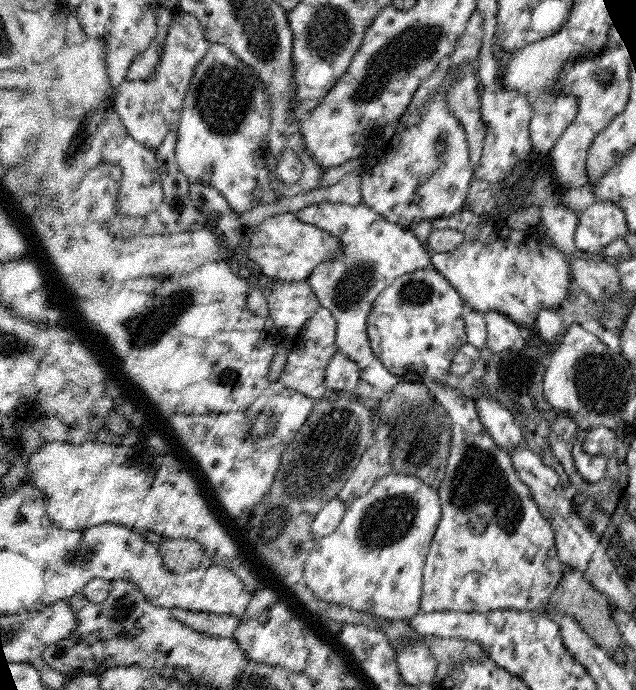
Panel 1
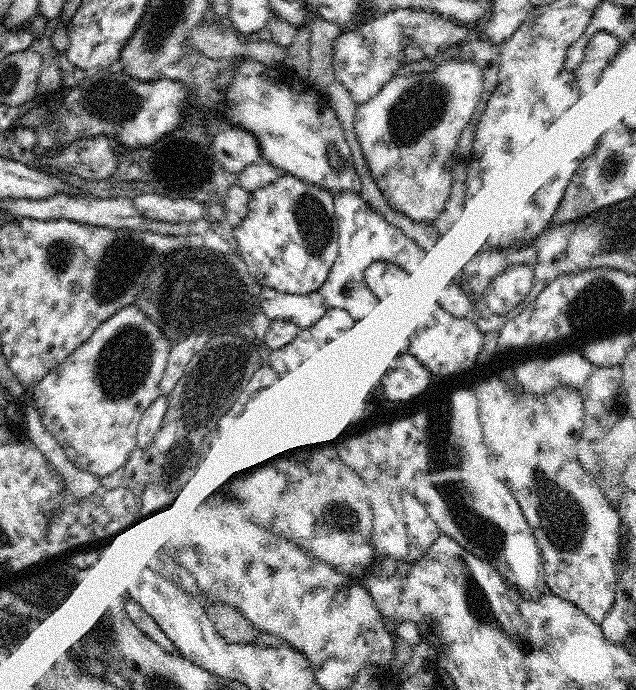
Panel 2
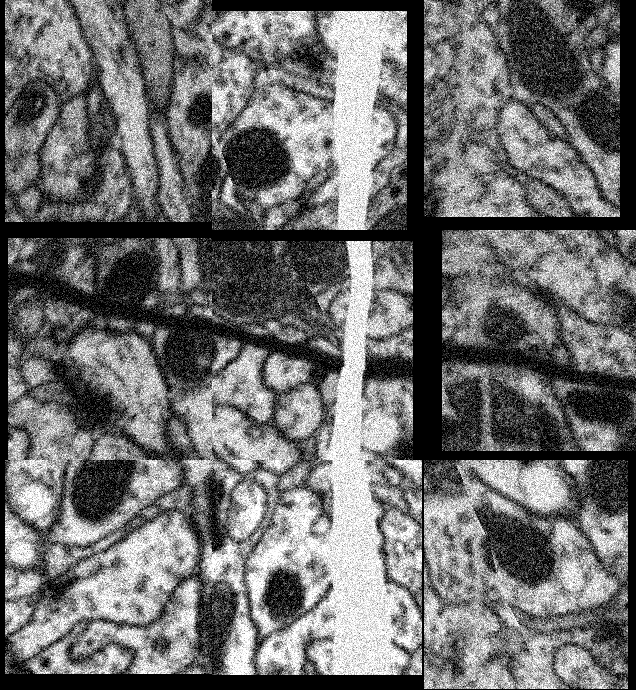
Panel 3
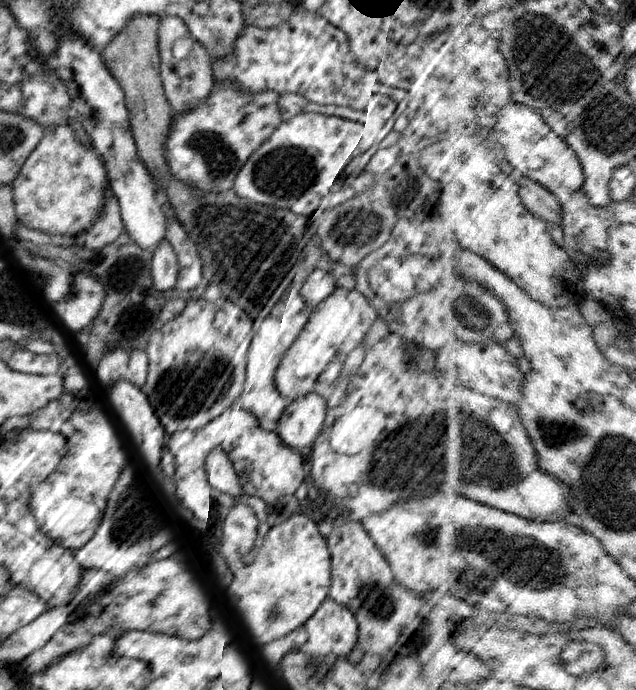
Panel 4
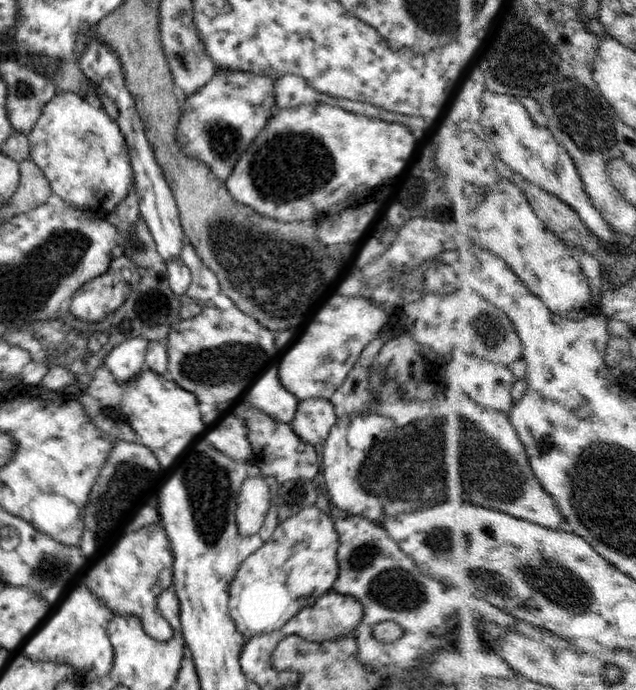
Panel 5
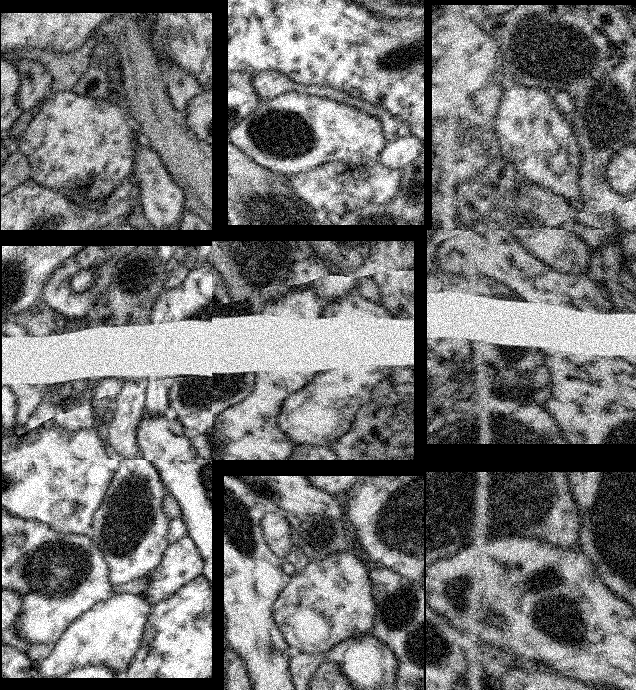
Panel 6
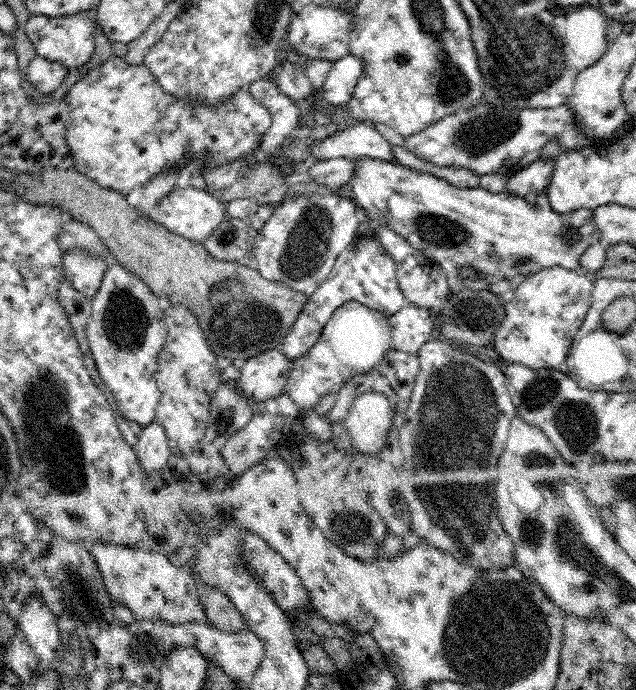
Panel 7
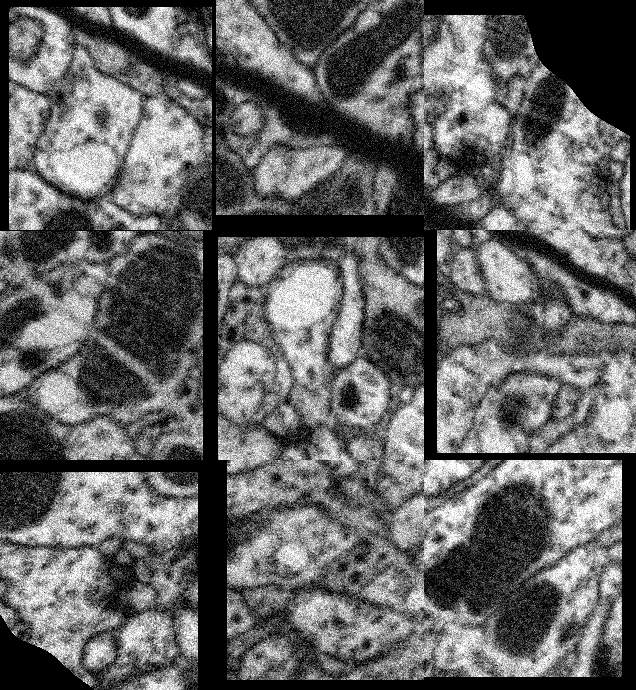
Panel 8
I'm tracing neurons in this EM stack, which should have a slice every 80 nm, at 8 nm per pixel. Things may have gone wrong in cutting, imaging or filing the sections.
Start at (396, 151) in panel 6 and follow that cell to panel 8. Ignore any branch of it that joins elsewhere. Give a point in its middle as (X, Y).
(413, 520)

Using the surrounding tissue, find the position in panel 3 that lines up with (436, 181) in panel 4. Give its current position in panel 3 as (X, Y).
(434, 187)

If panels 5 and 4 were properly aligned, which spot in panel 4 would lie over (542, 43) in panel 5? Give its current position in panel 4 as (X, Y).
(584, 66)

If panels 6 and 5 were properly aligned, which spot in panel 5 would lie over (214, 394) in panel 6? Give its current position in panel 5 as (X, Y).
(235, 374)

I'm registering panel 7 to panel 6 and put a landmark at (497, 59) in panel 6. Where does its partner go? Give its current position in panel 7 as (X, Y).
(73, 542)

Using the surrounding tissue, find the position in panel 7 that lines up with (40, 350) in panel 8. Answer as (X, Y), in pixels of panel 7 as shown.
(526, 520)

